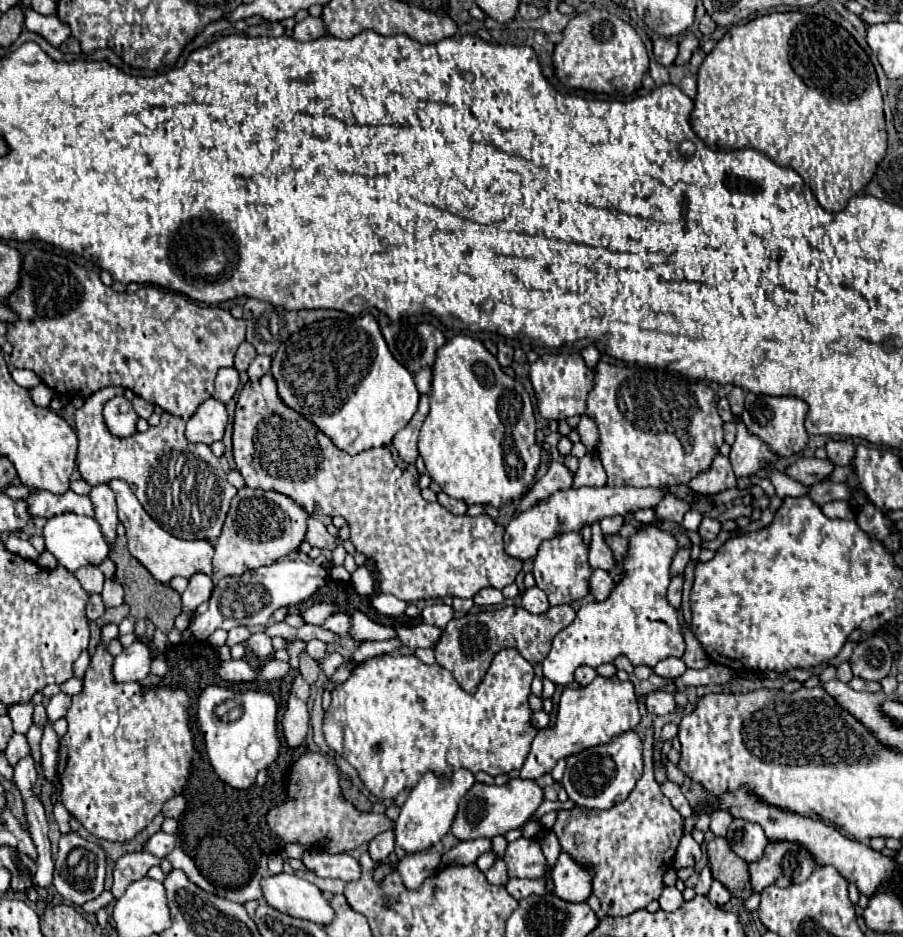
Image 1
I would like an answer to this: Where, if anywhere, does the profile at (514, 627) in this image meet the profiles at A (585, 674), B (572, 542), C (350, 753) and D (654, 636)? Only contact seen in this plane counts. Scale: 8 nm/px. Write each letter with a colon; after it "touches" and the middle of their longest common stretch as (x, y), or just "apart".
A: apart
B: touches (561, 604)
C: touches (485, 672)
D: touches (557, 633)

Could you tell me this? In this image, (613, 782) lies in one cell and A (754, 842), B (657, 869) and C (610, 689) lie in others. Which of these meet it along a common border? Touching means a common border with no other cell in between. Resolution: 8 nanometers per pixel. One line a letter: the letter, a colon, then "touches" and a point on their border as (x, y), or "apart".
A: apart
B: touches (628, 795)
C: touches (599, 744)

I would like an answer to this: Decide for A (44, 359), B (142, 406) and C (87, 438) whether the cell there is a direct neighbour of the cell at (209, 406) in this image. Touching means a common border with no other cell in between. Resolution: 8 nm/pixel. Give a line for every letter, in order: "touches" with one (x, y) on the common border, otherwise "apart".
A: touches (198, 407)
B: apart
C: touches (192, 441)

